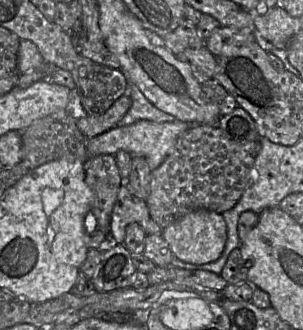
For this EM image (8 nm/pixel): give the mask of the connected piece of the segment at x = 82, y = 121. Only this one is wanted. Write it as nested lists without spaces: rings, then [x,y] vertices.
[[[128,95],[121,96],[105,113],[99,116],[84,116],[77,119],[82,134],[91,139],[115,128],[132,105]]]

